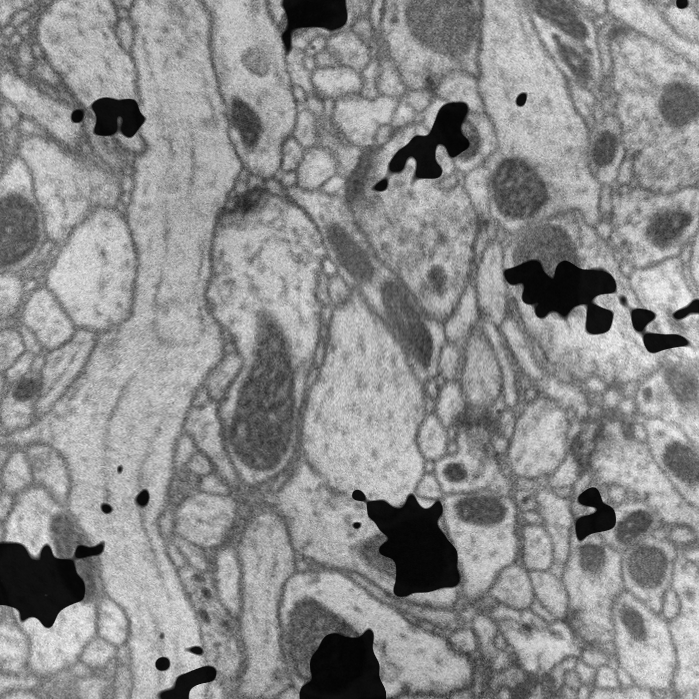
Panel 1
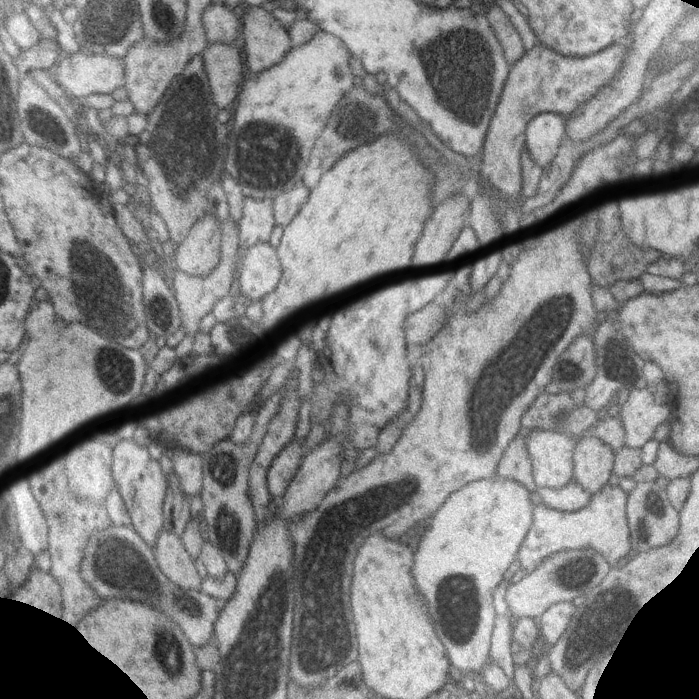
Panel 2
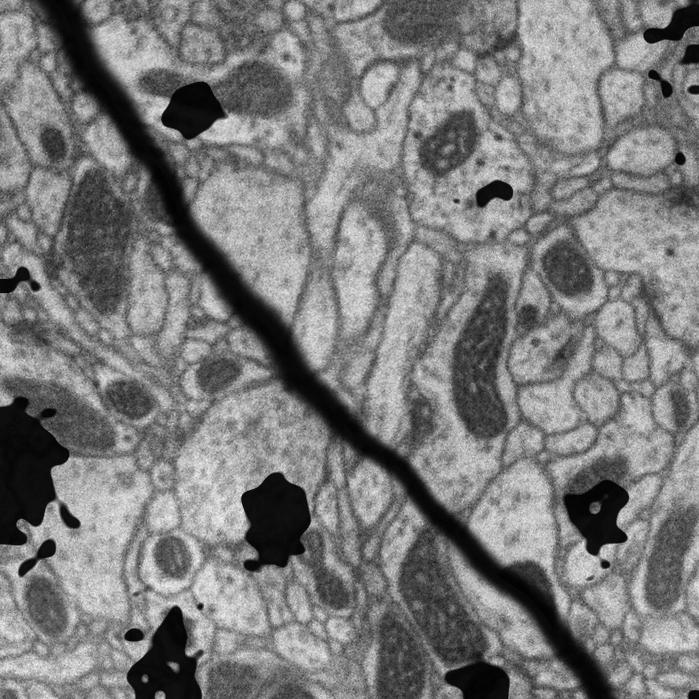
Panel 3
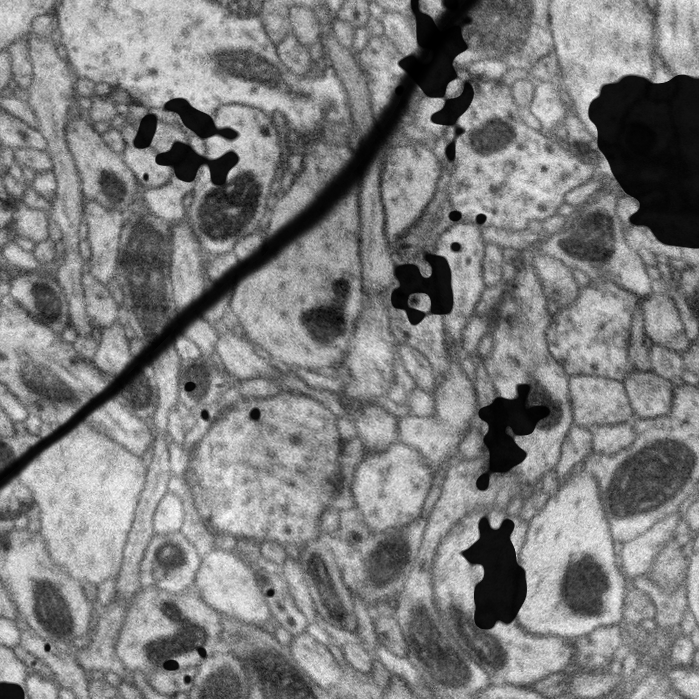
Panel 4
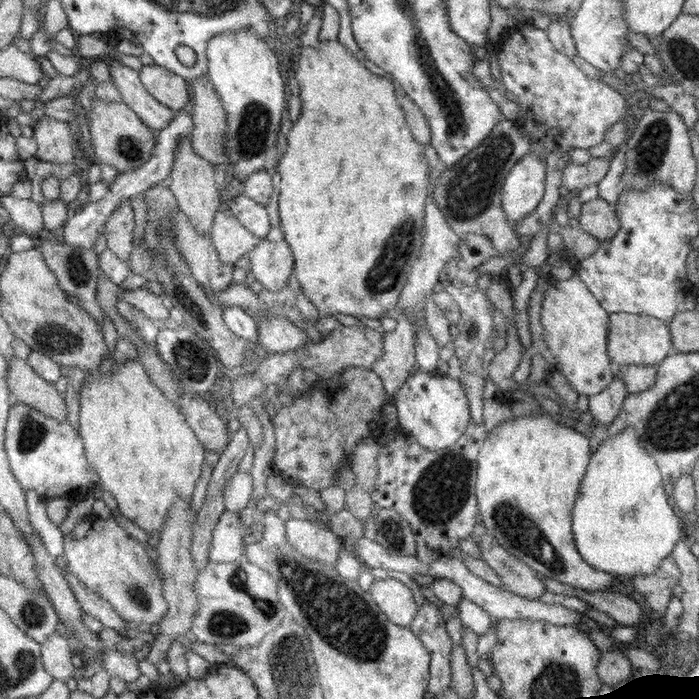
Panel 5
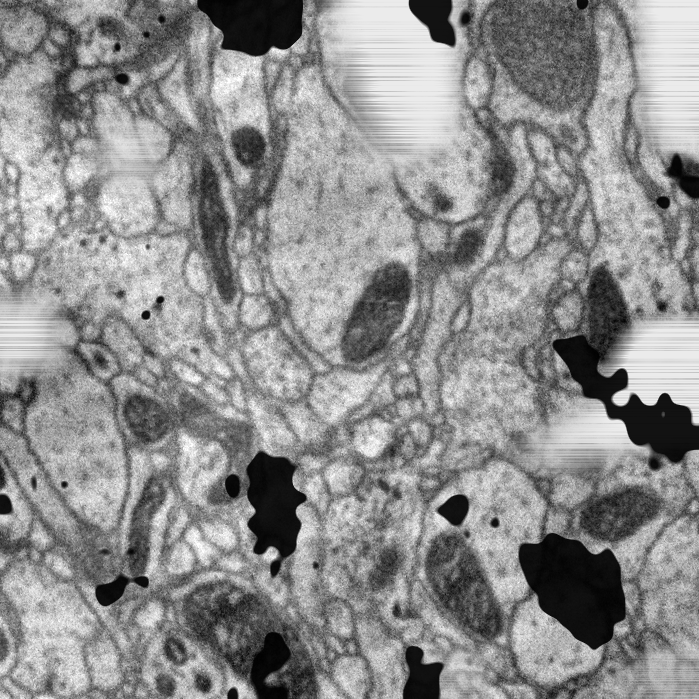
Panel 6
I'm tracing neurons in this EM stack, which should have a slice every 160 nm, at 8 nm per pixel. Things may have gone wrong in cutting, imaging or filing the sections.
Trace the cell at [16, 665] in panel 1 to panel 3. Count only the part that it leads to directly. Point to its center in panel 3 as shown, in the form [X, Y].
[622, 92]

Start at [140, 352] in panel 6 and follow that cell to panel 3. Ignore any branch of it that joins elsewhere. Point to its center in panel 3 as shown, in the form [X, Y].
[48, 192]

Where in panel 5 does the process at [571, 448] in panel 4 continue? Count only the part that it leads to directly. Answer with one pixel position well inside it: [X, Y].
[605, 406]

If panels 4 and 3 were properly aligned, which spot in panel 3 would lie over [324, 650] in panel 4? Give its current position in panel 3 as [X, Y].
[321, 636]

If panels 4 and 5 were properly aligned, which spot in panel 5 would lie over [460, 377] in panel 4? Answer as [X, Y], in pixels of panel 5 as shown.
[493, 313]

